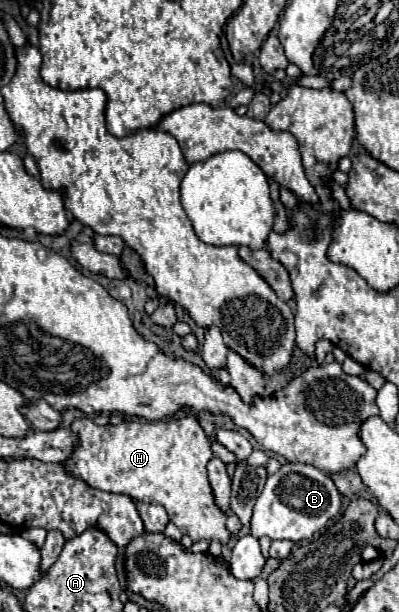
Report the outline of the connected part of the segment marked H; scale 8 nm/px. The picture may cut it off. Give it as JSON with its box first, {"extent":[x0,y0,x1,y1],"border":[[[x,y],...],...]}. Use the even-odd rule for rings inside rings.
{"extent":[63,415,231,545],"border":[[[183,415],[181,419],[171,419],[171,421],[123,421],[119,425],[103,425],[103,427],[83,417],[83,419],[75,419],[69,429],[75,429],[75,433],[79,433],[79,449],[75,449],[75,453],[67,461],[63,461],[67,473],[83,479],[87,485],[95,489],[107,493],[123,493],[133,501],[163,505],[169,513],[169,519],[179,529],[185,529],[193,541],[217,539],[223,545],[229,541],[231,533],[225,529],[227,515],[215,505],[207,481],[205,467],[207,461],[213,457],[211,443],[193,415]]]}

